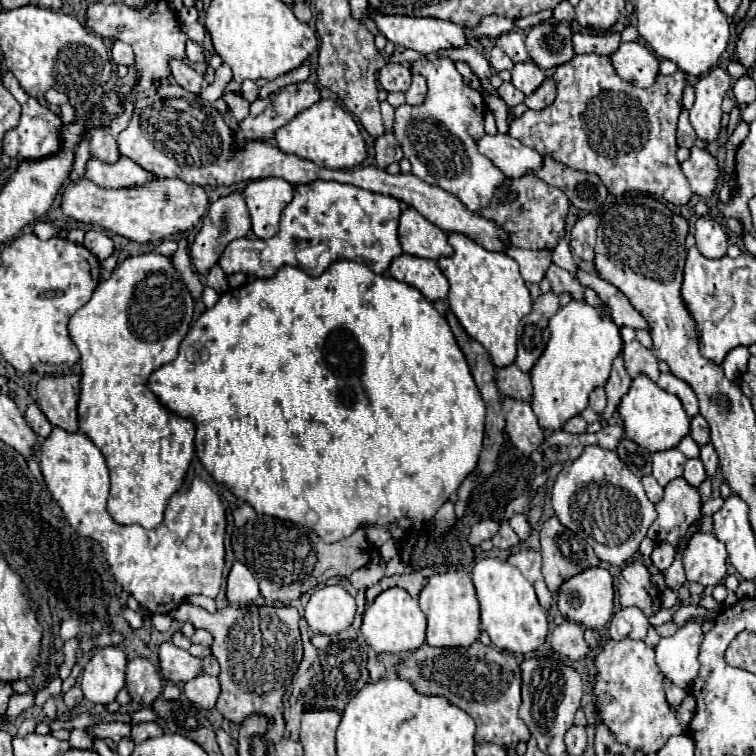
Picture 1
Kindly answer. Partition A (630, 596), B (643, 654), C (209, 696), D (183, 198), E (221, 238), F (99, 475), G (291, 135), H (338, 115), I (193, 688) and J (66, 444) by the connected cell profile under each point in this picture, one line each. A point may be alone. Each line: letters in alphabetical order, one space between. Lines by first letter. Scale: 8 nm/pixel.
A
B
C I
D
E
F J
G H

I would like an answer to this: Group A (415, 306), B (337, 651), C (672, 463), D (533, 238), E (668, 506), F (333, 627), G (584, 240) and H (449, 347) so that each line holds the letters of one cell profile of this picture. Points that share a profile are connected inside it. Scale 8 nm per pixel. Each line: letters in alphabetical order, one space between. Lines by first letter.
A H
B
C
D
E
F
G

